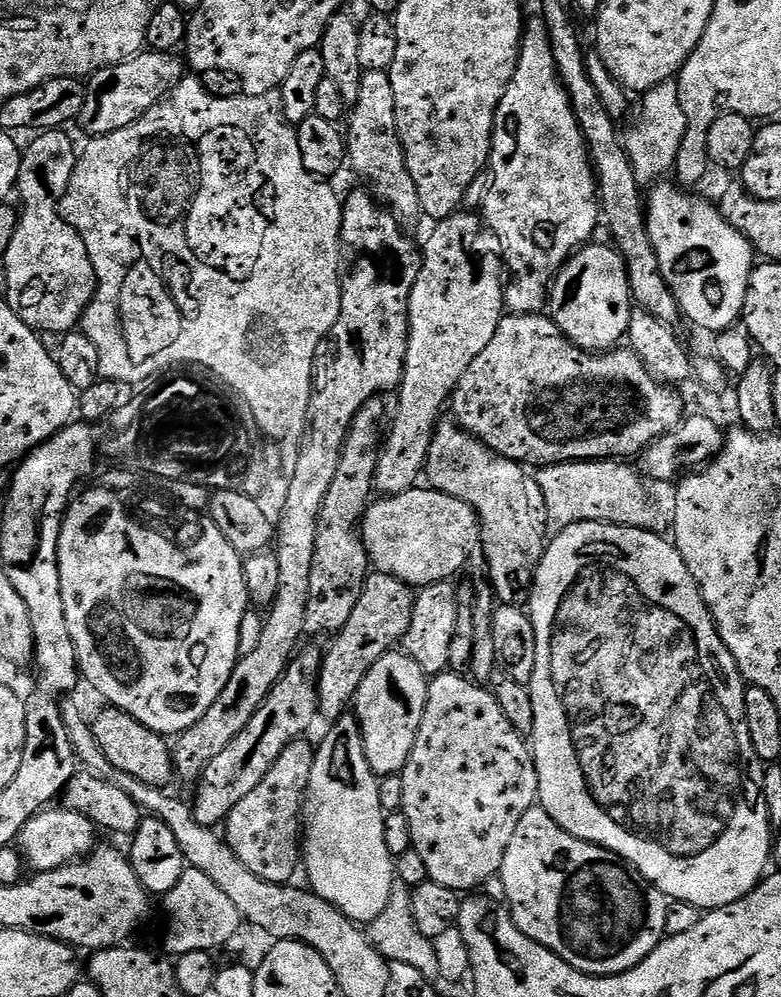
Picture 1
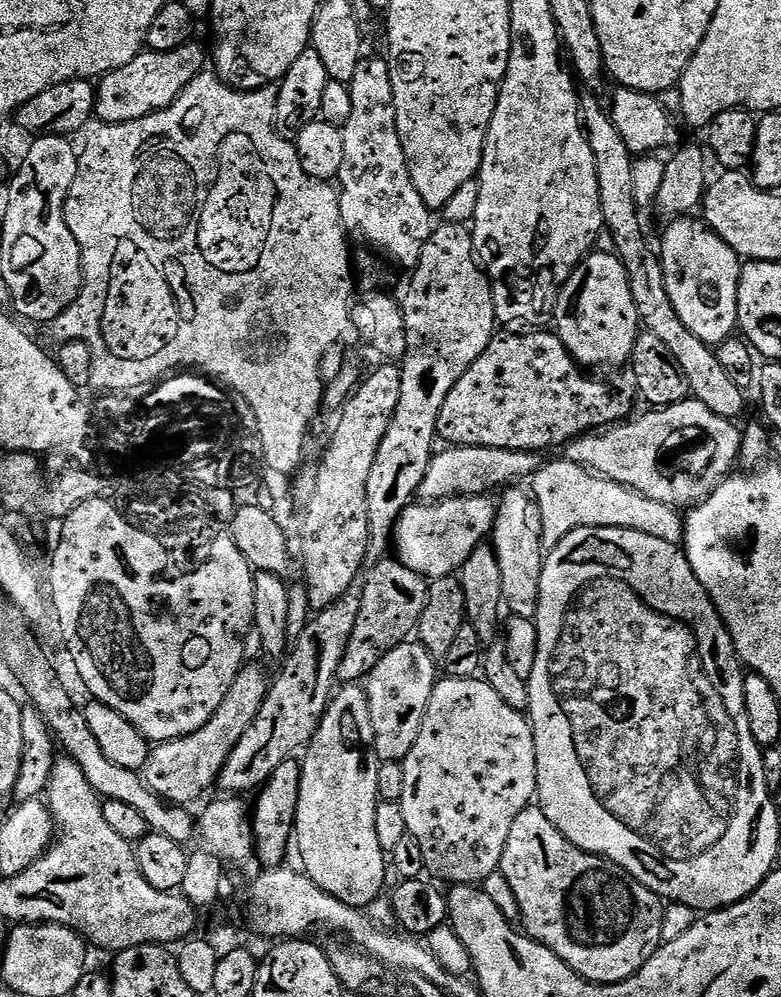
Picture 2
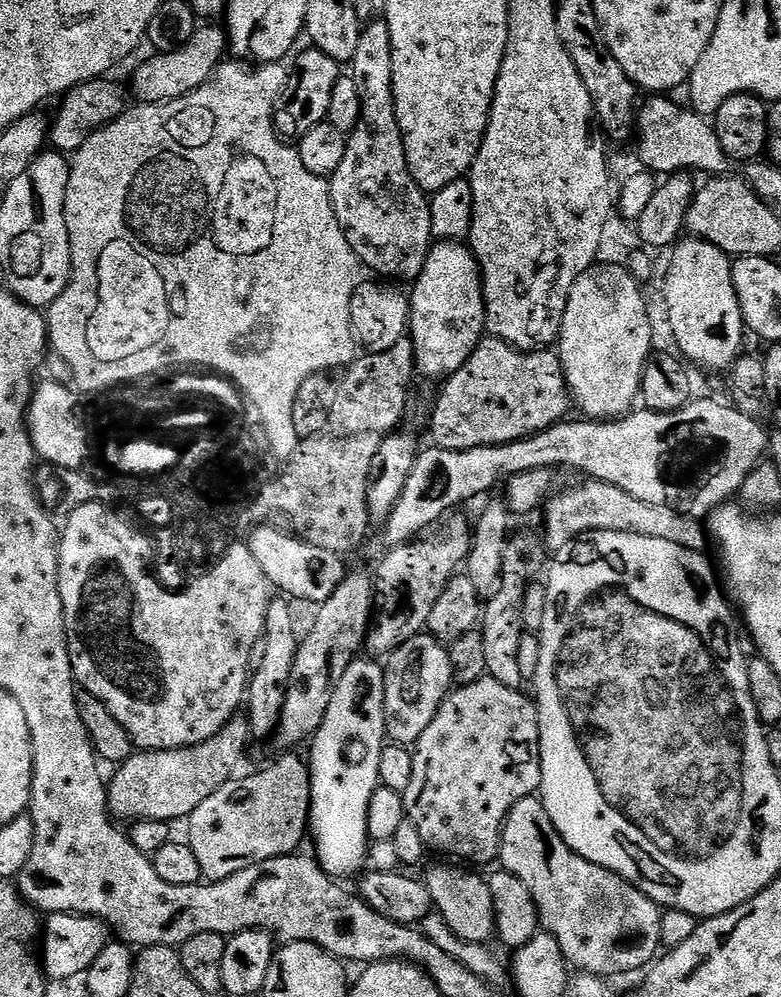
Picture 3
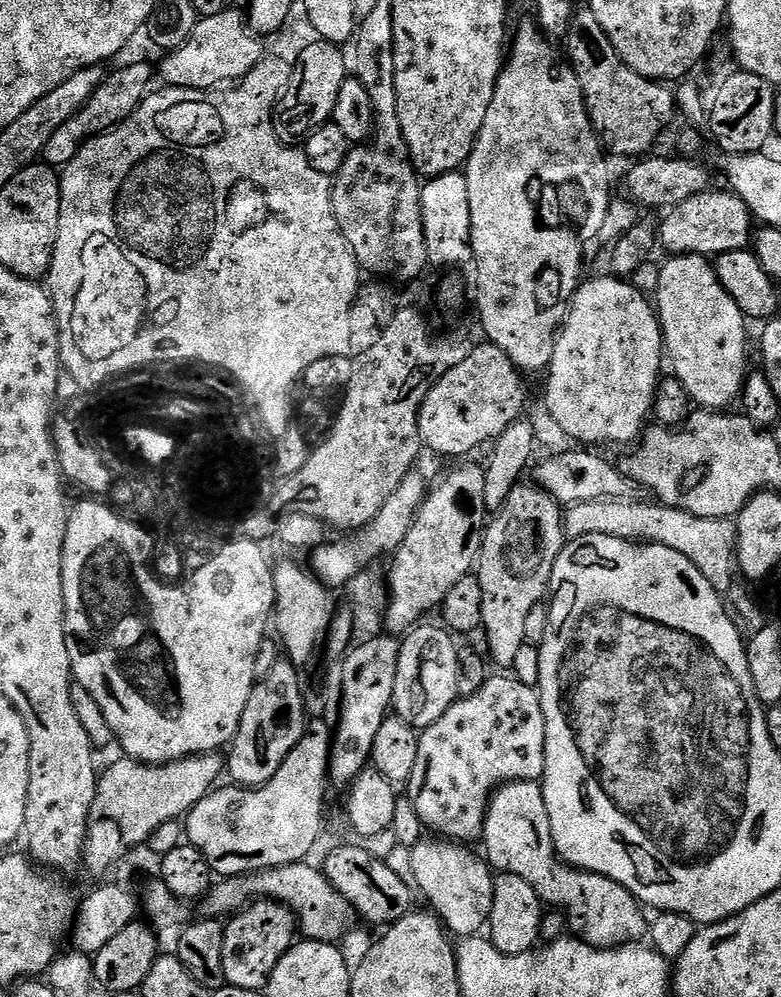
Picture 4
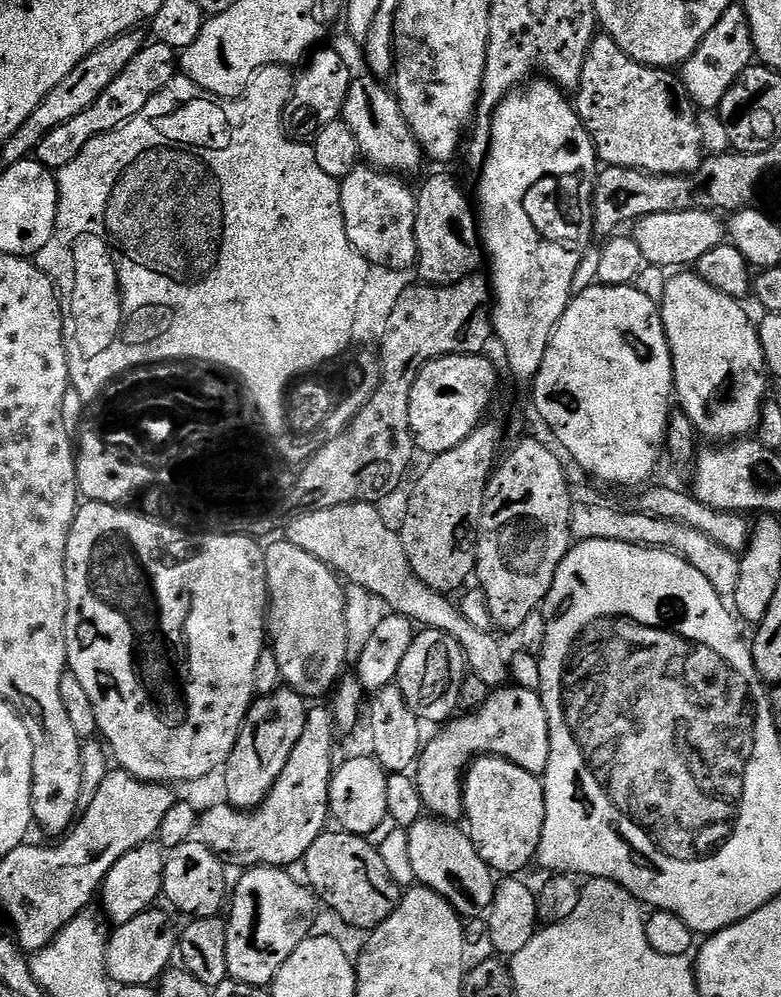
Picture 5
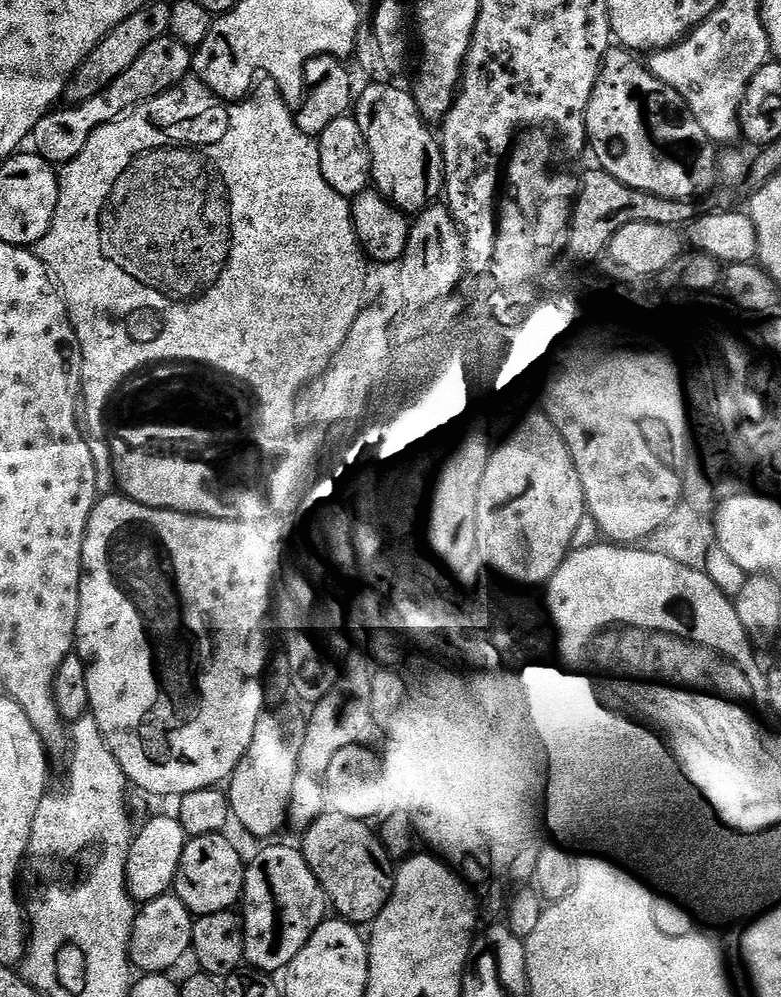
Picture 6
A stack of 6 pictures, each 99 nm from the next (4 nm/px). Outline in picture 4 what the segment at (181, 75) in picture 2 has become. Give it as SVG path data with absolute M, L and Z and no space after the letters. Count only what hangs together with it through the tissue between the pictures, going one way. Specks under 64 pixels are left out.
M239 7L227 8L222 14L213 16L200 16L196 22L196 29L189 40L176 48L173 52L167 53L163 57L160 68L158 64L158 76L164 79L163 83L169 88L198 88L201 90L216 90L221 86L231 85L233 82L243 80L244 75L249 72L254 65L259 64L266 55L266 49L259 35L253 32L245 13Z

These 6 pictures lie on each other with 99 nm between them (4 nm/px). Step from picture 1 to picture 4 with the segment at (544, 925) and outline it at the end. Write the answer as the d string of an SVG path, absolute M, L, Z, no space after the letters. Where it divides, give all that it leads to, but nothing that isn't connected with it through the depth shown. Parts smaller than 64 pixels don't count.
M519 780L513 784L502 784L492 793L492 798L488 801L488 813L484 819L483 844L483 855L497 873L518 874L518 878L530 882L530 886L534 886L541 901L548 906L553 904L551 906L553 909L563 913L567 927L586 943L592 944L595 948L618 948L622 944L635 944L647 937L650 927L649 917L647 915L644 917L645 909L640 901L630 894L630 890L605 876L573 868L571 864L564 863L556 853L544 789L539 783Z

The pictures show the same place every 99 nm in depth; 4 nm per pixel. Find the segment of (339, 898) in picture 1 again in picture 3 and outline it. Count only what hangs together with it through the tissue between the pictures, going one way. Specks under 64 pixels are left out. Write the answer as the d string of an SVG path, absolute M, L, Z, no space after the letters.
M364 659L353 660L336 683L326 718L322 718L322 726L310 741L312 757L309 755L306 760L312 799L308 819L311 835L316 835L314 856L333 878L355 877L365 867L370 847L366 818L370 798L381 787L378 762L386 747L384 664Z

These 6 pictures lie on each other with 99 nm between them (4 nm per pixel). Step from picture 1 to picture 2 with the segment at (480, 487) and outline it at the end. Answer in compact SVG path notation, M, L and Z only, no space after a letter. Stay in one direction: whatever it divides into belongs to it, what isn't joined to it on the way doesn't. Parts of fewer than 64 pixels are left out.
M508 486L503 489L504 497L499 498L496 505L490 543L498 558L498 571L504 591L503 607L518 618L535 620L536 595L540 589L540 575L544 569L545 558L540 542L542 518L533 497L525 489L524 493L520 488L523 487Z

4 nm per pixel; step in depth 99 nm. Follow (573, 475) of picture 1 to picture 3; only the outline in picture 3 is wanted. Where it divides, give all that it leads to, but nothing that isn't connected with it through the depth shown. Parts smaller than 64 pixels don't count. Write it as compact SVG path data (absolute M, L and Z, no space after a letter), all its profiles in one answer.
M585 479L583 483L578 485L577 488L568 488L565 492L557 491L543 505L544 532L542 531L542 539L549 553L554 554L558 550L562 550L562 546L566 546L571 540L578 539L579 536L585 536L588 532L601 532L602 530L642 534L646 538L662 538L665 542L678 542L678 546L686 546L695 552L705 551L704 536L706 540L706 528L697 517L678 514L667 508L665 504L654 505L650 502L642 502L638 498L626 494L626 490L618 490L618 486L610 486L601 480Z

